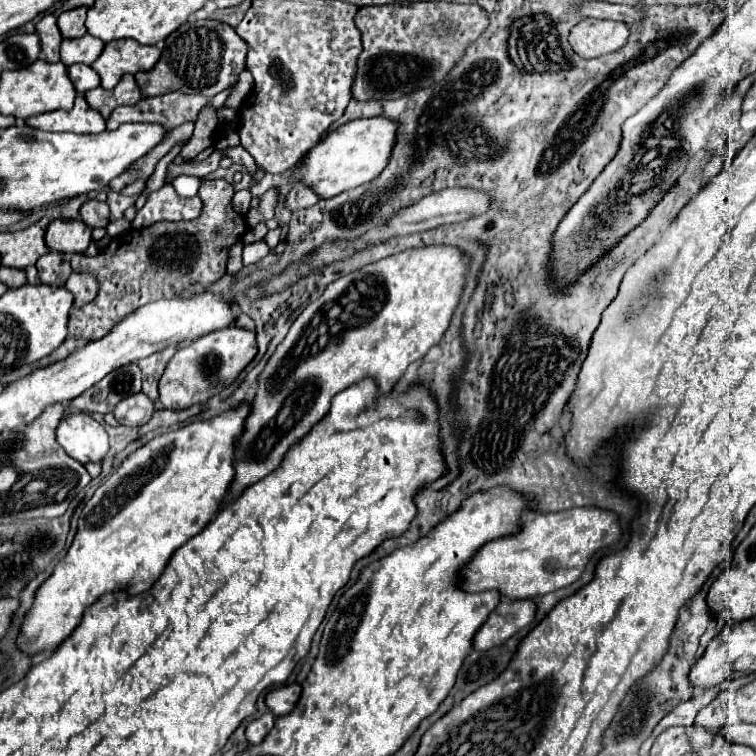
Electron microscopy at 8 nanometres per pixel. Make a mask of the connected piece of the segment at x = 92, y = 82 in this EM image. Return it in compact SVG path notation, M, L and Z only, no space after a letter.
M71 65L69 77L71 77L77 93L85 93L99 85L99 75L89 65Z

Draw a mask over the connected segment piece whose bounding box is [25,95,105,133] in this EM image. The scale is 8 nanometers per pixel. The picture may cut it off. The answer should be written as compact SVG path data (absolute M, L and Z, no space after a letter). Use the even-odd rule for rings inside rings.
M77 95L71 111L49 111L41 115L33 115L25 121L29 127L51 131L51 133L101 133L105 131L105 119L87 105L83 95Z

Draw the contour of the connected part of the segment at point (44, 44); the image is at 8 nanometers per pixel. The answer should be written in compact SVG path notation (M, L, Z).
M45 15L39 23L37 23L37 35L41 39L41 53L45 55L45 59L49 63L55 63L59 61L59 45L63 41L61 37L61 31L57 27L57 19L55 15Z

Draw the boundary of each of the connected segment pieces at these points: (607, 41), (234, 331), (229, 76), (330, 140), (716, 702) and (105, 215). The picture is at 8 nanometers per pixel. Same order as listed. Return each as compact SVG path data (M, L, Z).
M581 19L569 35L569 45L585 59L617 51L627 43L629 27L607 19Z
M237 325L203 335L193 343L181 347L167 363L159 381L159 399L163 407L179 411L195 403L205 403L209 397L217 393L217 389L233 383L235 377L251 363L255 353L257 353L255 333L241 329Z
M213 19L185 23L179 27L179 31L175 31L175 35L165 39L165 47L157 65L151 71L137 73L135 81L145 97L181 91L187 95L205 95L211 99L237 81L239 73L245 69L247 51L247 43L235 33L233 27L225 23Z
M385 117L355 119L337 127L335 131L329 131L327 137L321 139L303 157L301 165L295 167L293 183L303 183L311 187L311 191L321 199L331 199L343 191L373 181L387 165L391 147L395 143L395 131L397 131L397 123Z
M721 691L703 711L699 711L695 725L705 727L707 731L719 733L725 725L737 725L741 723L737 705L735 705L735 693L733 691Z
M89 199L81 205L79 209L81 221L87 223L89 227L107 227L109 223L109 207L103 201L97 199Z

